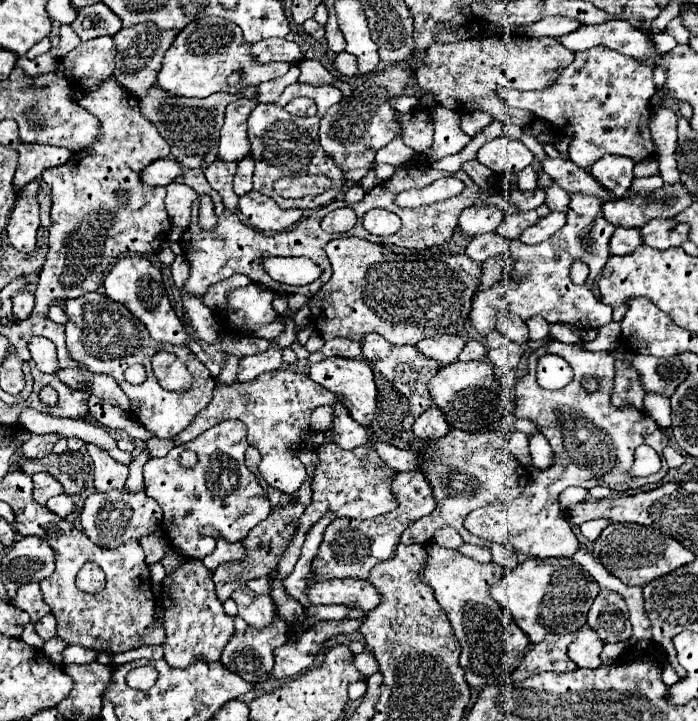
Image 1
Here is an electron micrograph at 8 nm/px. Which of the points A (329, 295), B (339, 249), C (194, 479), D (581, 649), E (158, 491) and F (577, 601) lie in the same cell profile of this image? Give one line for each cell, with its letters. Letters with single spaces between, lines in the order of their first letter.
A B
C E
D
F

